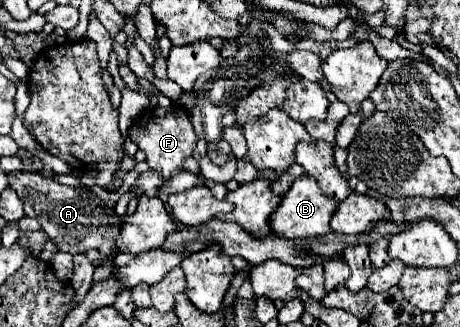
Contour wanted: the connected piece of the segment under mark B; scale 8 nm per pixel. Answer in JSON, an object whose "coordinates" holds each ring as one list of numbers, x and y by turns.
{"coordinates":[[302,175,294,181,290,191,282,197,276,211,270,215,268,223,272,233,284,237,284,239,296,239,296,237,322,237,330,233,330,219,336,211,336,203,322,195,320,187,316,187,316,181,310,175]]}

